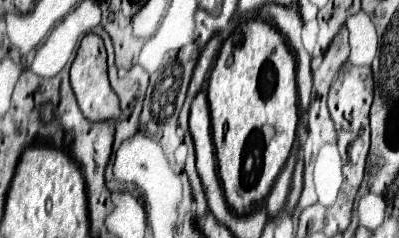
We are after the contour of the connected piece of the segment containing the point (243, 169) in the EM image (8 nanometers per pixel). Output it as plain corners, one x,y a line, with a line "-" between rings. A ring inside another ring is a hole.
259,18
237,26
223,42
213,64
207,82
207,98
225,198
235,212
245,214
265,200
295,140
299,120
295,58
291,56
283,36
279,36
269,22
-
267,124
273,126
273,138
267,138
267,132
263,132

